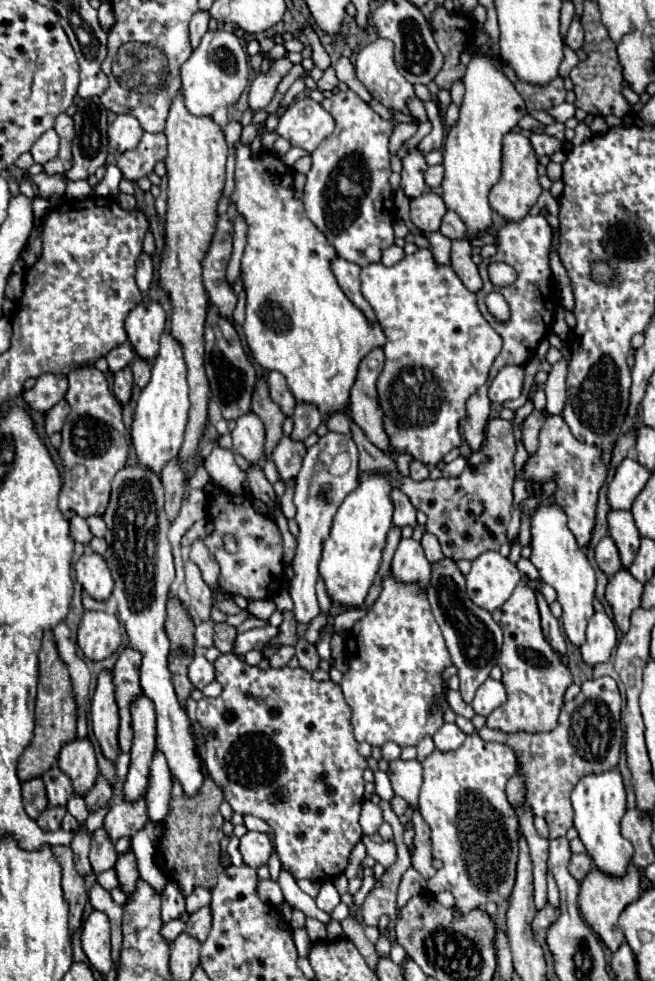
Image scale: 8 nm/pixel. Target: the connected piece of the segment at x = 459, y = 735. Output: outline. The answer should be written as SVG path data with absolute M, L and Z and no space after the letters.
M442 724L442 728L434 734L434 744L442 752L456 750L464 740L466 740L466 734L456 724Z

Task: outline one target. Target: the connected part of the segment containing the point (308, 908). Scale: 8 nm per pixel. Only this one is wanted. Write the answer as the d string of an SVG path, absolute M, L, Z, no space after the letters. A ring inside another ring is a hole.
M286 870L280 872L278 884L280 884L282 892L284 892L286 902L288 902L294 910L300 910L300 912L304 912L304 914L310 916L310 918L318 918L318 920L325 925L332 920L330 914L322 912L322 910L316 906L316 902L314 902L308 894L304 894L304 892L298 888L296 880L294 880L292 874L288 874Z

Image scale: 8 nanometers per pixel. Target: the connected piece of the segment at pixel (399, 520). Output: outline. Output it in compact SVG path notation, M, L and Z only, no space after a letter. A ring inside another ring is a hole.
M392 490L390 498L392 498L392 504L394 504L392 524L398 526L398 528L404 528L404 526L416 528L418 526L418 522L416 522L416 508L410 504L410 500L400 490Z

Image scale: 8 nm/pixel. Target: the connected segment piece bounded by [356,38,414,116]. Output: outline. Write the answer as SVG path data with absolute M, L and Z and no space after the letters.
M378 38L358 54L356 76L384 106L412 116L408 100L414 98L414 86L396 70L390 40Z

